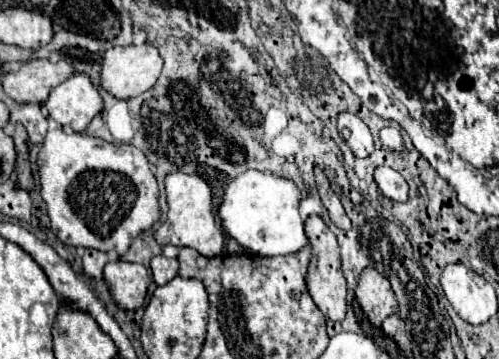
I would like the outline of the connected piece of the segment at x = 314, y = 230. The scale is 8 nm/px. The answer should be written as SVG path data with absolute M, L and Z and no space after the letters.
M309 216L305 220L305 234L309 236L309 242L313 246L313 258L307 272L307 288L317 304L317 308L329 318L329 320L343 320L347 314L347 282L341 272L341 258L339 258L339 244L335 234L329 230L329 226L319 216Z

